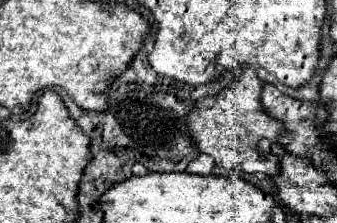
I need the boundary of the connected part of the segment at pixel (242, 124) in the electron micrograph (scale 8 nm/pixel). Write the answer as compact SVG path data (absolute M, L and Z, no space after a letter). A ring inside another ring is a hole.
M247 68L225 87L217 97L211 109L191 109L189 129L195 139L195 145L201 153L207 153L215 159L217 165L226 170L241 169L245 173L265 173L267 177L275 177L281 171L279 158L274 154L274 143L280 144L283 123L275 117L269 117L261 105L261 89L263 81L257 77L255 69ZM267 139L272 143L272 152L261 150L259 142Z

